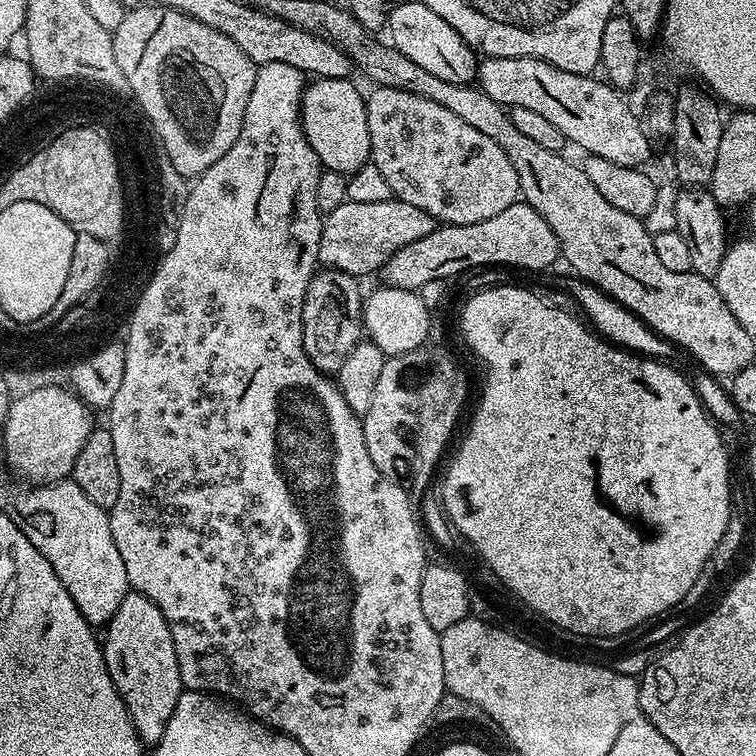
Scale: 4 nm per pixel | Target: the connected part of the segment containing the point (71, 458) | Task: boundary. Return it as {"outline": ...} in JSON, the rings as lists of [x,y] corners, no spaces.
{"outline":[[[64,386],[30,387],[25,396],[20,396],[8,405],[8,417],[2,426],[4,432],[4,456],[8,464],[32,486],[55,484],[58,480],[67,480],[71,477],[78,454],[87,446],[92,437],[94,427],[93,409],[89,408],[75,392]]]}

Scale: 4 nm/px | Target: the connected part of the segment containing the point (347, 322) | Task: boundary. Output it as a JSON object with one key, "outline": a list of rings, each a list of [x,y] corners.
{"outline":[[[321,267],[313,272],[306,298],[302,302],[302,338],[310,362],[320,372],[335,374],[342,370],[350,350],[359,344],[365,335],[365,293],[360,293],[361,281],[337,268]]]}

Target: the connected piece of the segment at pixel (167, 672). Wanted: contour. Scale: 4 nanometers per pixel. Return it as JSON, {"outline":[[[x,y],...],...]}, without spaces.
{"outline":[[[130,590],[105,632],[108,633],[102,636],[102,647],[106,670],[110,670],[110,678],[134,722],[138,738],[146,746],[155,746],[174,714],[174,706],[178,706],[180,693],[185,691],[170,626],[150,598]]]}

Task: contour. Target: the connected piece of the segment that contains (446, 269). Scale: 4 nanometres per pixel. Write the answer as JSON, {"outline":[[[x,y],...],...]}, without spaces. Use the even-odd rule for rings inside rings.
{"outline":[[[517,202],[506,206],[502,214],[486,222],[473,224],[440,224],[426,238],[402,246],[380,269],[379,279],[389,288],[416,292],[426,282],[451,281],[459,272],[484,268],[487,264],[509,264],[512,268],[548,268],[560,256],[560,243],[550,230],[546,218],[528,204]]]}

